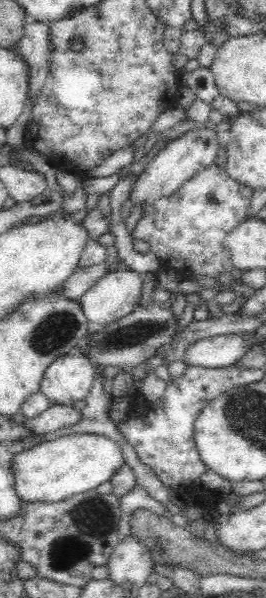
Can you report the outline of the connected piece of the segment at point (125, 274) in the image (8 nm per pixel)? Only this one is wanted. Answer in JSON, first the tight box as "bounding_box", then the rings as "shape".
{"bounding_box":[78,269,143,327],"shape":[[[113,269],[78,299],[88,323],[100,327],[132,312],[139,303],[143,276],[130,269]]]}

